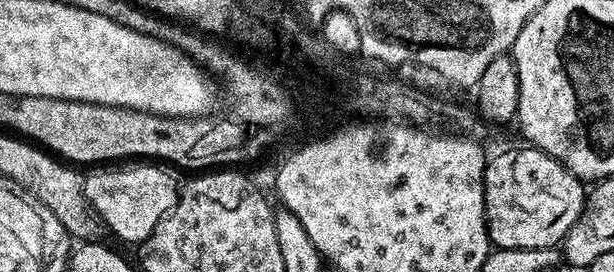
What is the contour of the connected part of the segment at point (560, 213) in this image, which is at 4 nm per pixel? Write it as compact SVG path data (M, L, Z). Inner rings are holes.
M522 147L523 149L507 149L504 153L493 156L487 162L487 170L483 172L483 194L485 195L485 215L487 216L487 235L491 239L492 246L497 249L553 249L567 236L569 227L577 223L585 204L585 185L557 159L553 159L549 154L542 153L540 149L534 147Z

